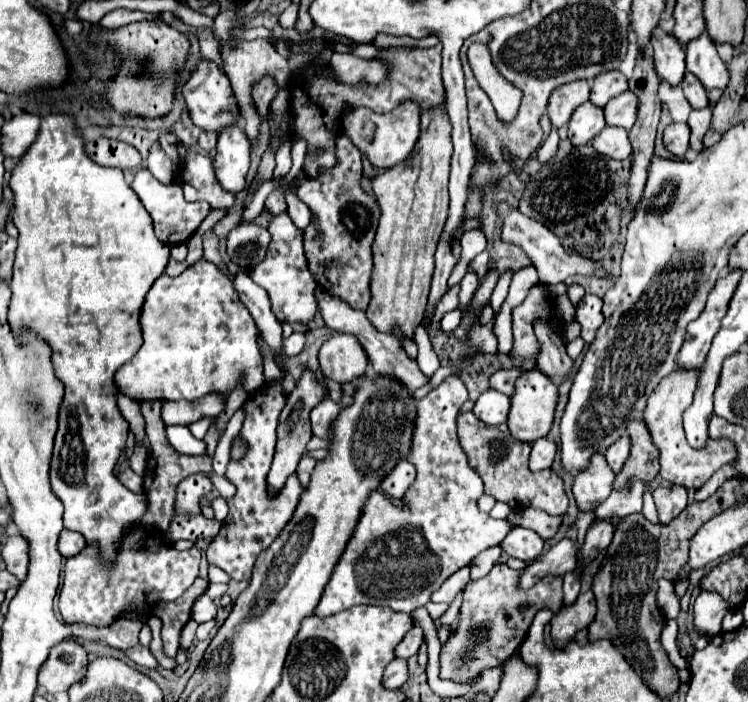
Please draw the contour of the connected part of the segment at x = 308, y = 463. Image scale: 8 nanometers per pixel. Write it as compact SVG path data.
M304 454L304 456L302 456L302 460L300 460L300 464L298 464L298 467L296 468L296 476L300 478L300 482L302 482L302 484L308 484L308 480L310 480L310 474L312 474L314 466L316 466L316 460Z

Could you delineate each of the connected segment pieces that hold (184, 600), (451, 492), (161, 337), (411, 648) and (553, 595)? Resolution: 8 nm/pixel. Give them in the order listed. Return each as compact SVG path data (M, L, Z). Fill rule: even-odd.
M196 578L196 582L174 602L164 602L154 608L154 616L162 620L162 642L164 642L164 654L170 658L176 658L178 644L180 644L180 632L184 624L190 620L192 604L198 596L204 594L208 588L208 582L202 578Z
M448 376L438 388L428 392L418 402L418 420L412 438L412 452L407 456L416 464L418 476L408 492L402 496L402 506L394 506L378 490L372 492L368 506L364 506L358 526L348 542L330 582L324 588L316 616L332 616L354 604L374 604L388 606L396 612L412 612L424 606L432 592L436 592L442 582L452 576L462 566L470 564L482 550L500 544L514 524L506 520L494 520L490 514L478 510L478 498L484 494L482 478L468 466L468 456L464 454L456 436L456 416L460 406L468 400L468 390L458 376Z
M198 260L194 266L190 266L190 268L186 268L180 276L176 276L176 278L170 278L168 274L162 274L154 284L152 284L152 288L150 288L150 292L146 294L146 300L144 300L144 306L142 306L142 310L140 310L140 324L142 324L142 346L140 346L140 350L138 350L138 354L130 360L130 362L126 362L120 370L116 370L116 374L114 374L114 382L116 382L116 386L118 386L118 390L122 392L122 394L126 394L128 398L132 398L132 400L136 400L136 402L144 402L144 400L198 400L198 398L202 398L202 396L206 396L206 394L212 394L212 392L216 392L216 394L230 394L234 388L236 388L236 384L240 382L240 378L246 374L246 392L256 392L262 384L264 384L264 374L262 374L262 356L260 356L260 350L258 350L258 344L256 344L256 338L258 338L258 330L256 330L256 324L252 322L252 316L250 316L250 312L242 306L242 302L240 302L240 298L238 298L238 294L236 294L236 290L234 290L234 286L232 286L232 282L230 282L230 278L226 276L226 274L222 274L214 264L210 264L210 262L206 262L206 260Z
M416 624L406 636L404 636L404 640L398 644L398 658L410 658L412 654L416 654L418 652L418 648L420 648L420 642L424 640L424 632L422 632L422 628Z
M496 564L484 578L478 578L466 586L458 624L440 652L440 678L456 682L476 680L486 668L500 666L504 658L522 644L540 608L550 608L552 612L558 612L562 608L562 578L546 576L528 592L524 592L516 586L518 576L518 570L512 570L506 564ZM522 602L528 604L526 612L518 610Z

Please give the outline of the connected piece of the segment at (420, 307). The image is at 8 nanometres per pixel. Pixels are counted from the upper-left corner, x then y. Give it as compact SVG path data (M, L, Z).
M444 106L424 110L420 138L410 158L388 168L370 182L382 216L372 246L372 302L366 314L372 326L380 332L390 332L392 326L398 324L408 336L412 336L424 316L434 272L434 252L448 218L448 170L452 156L450 132L452 126Z

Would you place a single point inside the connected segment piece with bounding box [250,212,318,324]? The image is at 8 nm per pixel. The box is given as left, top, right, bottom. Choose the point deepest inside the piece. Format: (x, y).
(284, 274)

